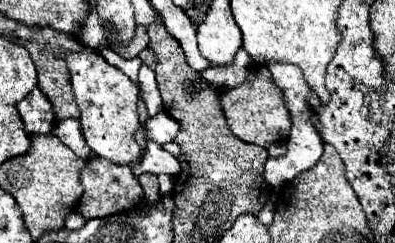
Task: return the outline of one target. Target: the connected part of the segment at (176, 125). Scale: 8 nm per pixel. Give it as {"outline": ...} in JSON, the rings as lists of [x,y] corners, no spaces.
{"outline":[[[160,112],[158,116],[148,120],[146,130],[148,130],[148,140],[156,142],[158,146],[164,146],[168,142],[174,142],[174,136],[180,130],[180,122],[168,116],[166,112]]]}

